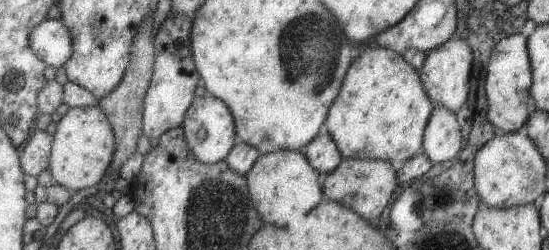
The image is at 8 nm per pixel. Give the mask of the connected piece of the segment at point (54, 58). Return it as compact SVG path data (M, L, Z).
M60 19L41 20L30 29L28 46L45 65L63 66L71 55L72 43L65 24Z

